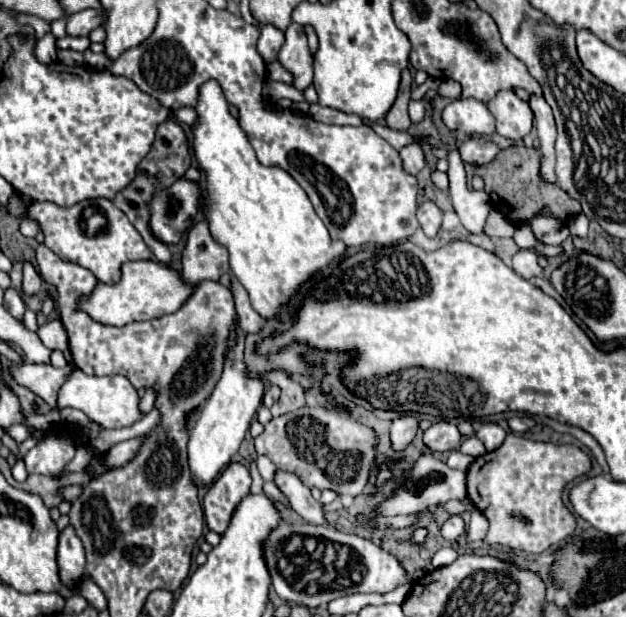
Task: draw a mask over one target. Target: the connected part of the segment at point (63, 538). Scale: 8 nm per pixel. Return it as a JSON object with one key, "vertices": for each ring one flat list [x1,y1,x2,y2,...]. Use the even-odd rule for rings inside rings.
{"vertices":[[67,525,59,535,59,551,57,551,57,563,63,583,73,585,85,575,85,551,83,543,77,537,75,529]]}

